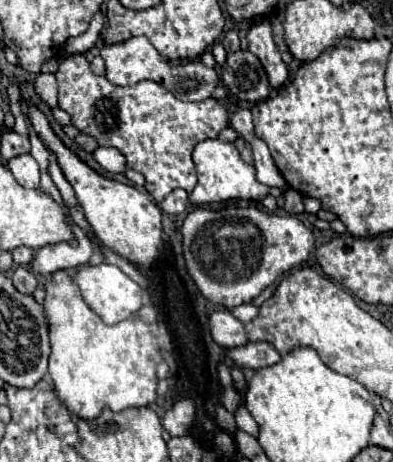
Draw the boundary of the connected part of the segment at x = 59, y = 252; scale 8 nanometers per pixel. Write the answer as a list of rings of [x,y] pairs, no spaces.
[[[76,226],[76,238],[78,246],[72,248],[66,242],[54,244],[54,246],[44,246],[36,250],[36,256],[32,260],[32,270],[36,274],[52,274],[56,270],[70,270],[76,266],[82,266],[88,262],[88,258],[94,254],[92,242],[86,238],[86,234]]]

